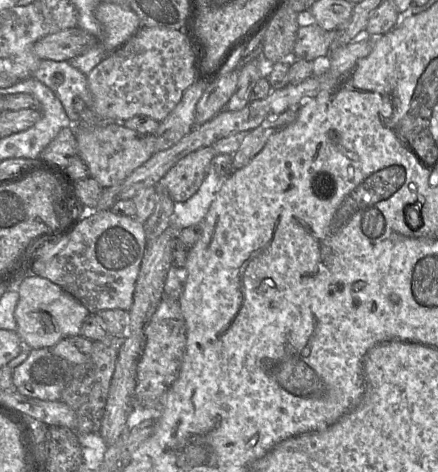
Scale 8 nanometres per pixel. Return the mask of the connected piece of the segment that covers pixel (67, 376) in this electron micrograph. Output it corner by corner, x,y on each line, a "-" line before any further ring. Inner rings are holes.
50,348
30,350
27,359
13,370
13,383
20,394
43,401
60,401
62,392
73,377
73,365
56,356

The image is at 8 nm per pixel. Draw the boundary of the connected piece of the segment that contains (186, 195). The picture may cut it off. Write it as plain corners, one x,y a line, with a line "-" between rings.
212,146
200,148
180,159
159,181
175,203
185,202
199,189
212,159
217,155

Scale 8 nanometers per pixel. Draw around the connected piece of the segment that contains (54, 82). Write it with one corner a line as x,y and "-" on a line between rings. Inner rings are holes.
41,60
39,68
33,72
33,78
55,93
73,123
80,121
80,114
73,108
75,97
80,97
87,108
92,107
93,95
88,87
87,75
68,61

